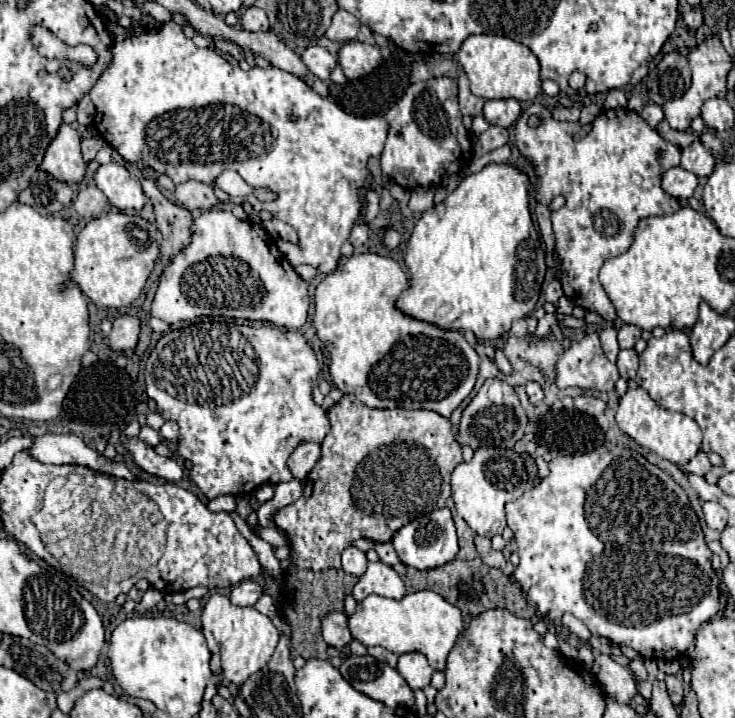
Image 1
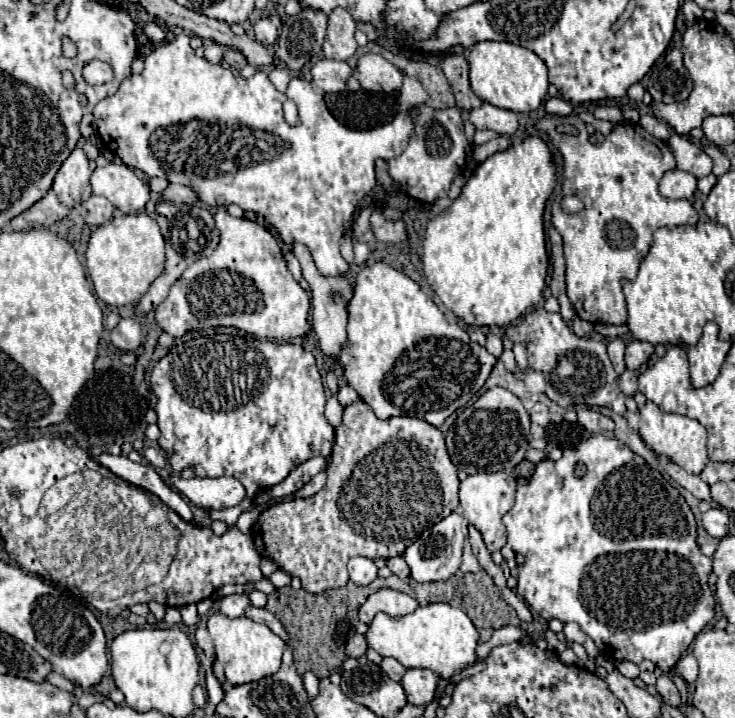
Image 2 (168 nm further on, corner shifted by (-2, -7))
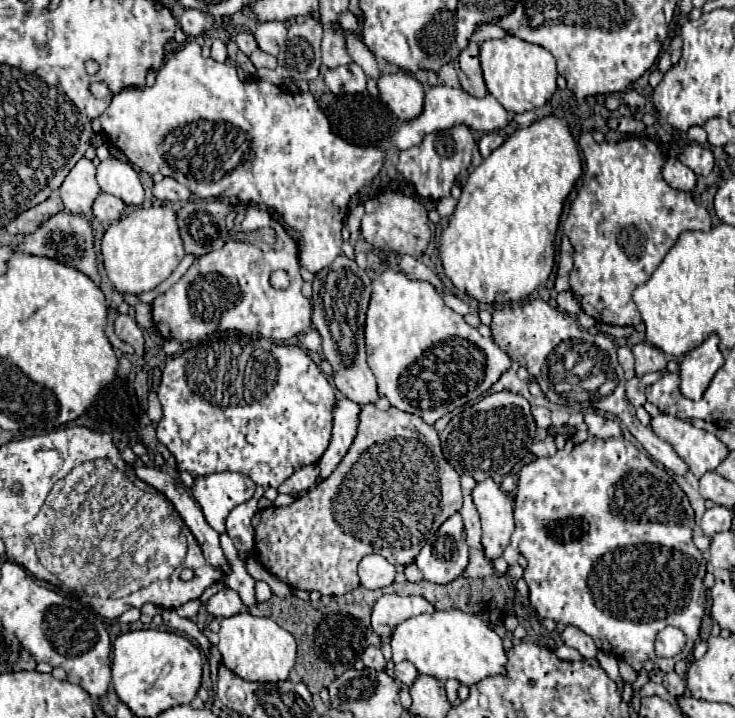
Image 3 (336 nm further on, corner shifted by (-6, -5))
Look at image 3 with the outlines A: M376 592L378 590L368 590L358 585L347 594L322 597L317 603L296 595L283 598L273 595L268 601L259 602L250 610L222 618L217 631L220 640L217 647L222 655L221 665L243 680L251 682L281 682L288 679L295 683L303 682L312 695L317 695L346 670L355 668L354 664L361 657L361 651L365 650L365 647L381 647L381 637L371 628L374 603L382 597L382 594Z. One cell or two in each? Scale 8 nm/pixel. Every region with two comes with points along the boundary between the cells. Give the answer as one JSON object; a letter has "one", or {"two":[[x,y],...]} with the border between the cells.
{"A":{"two":[[250,610],[254,615],[272,619],[295,641],[296,657],[288,672],[289,678]]}}

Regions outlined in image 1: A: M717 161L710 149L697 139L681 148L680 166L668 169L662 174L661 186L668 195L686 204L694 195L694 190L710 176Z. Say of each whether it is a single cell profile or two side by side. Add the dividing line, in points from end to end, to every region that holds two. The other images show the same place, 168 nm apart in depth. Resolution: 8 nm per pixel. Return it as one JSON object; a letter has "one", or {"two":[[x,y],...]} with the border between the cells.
{"A":{"two":[[678,166],[691,171],[700,180]]}}

